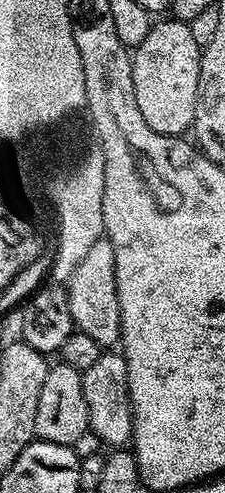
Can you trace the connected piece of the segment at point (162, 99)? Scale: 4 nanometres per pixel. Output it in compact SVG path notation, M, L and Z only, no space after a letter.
M158 19L151 24L144 43L140 43L133 50L130 58L132 91L136 91L136 107L140 111L140 115L144 119L144 123L148 123L148 127L152 127L152 131L160 131L160 135L169 137L182 137L185 129L187 132L194 124L203 46L198 45L196 39L192 39L192 31L187 22L173 19L162 20L166 19Z

